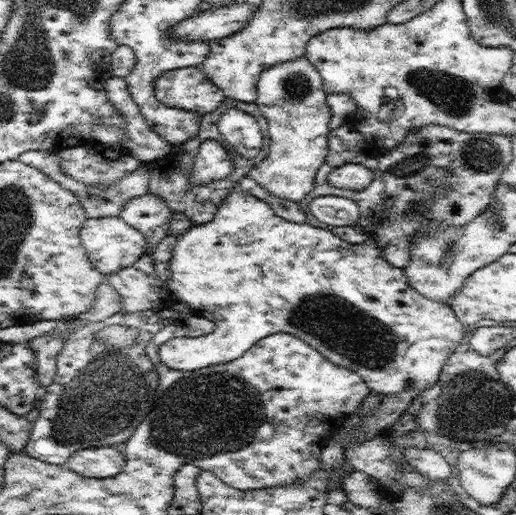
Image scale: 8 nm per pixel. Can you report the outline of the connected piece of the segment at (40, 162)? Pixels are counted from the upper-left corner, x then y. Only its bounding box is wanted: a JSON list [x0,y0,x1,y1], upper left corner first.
[19,150,149,220]

